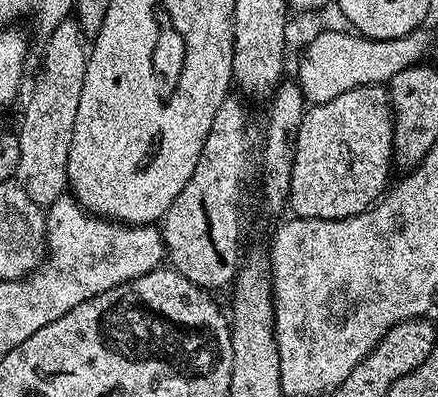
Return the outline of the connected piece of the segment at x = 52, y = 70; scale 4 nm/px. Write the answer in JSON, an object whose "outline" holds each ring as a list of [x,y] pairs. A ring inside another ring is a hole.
{"outline":[[[68,17],[46,36],[47,48],[43,51],[43,72],[27,99],[27,108],[23,111],[23,124],[17,127],[21,141],[21,165],[17,165],[17,182],[25,193],[40,209],[46,209],[50,203],[57,201],[68,190],[67,162],[69,161],[69,145],[73,141],[73,121],[77,121],[77,104],[81,102],[81,89],[85,81],[88,48],[83,47],[85,36],[74,18]]]}

